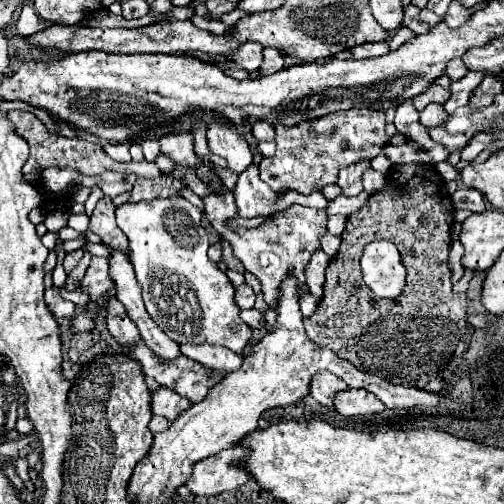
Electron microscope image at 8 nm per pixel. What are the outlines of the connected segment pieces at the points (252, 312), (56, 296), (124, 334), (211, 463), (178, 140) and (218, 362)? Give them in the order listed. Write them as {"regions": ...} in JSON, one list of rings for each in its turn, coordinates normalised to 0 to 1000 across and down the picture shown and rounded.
{"regions":[[[[496,611],[496,615],[480,615],[476,619],[476,631],[496,647],[496,651],[508,651],[508,655],[520,655],[524,651],[524,627],[520,619],[512,619],[508,611]]],[[[115,567],[95,571],[91,583],[87,583],[87,595],[91,595],[95,611],[107,619],[107,627],[111,627],[115,639],[123,639],[127,631],[147,631],[147,615],[151,615],[151,607],[147,607],[143,599],[135,599],[135,595],[123,591]]],[[[226,587],[210,591],[210,647],[218,655],[218,663],[230,671],[230,679],[238,687],[266,687],[278,675],[274,651],[270,643],[254,631],[242,599],[234,599]]],[[[460,885],[437,901],[413,905],[381,925],[381,944],[365,964],[389,984],[425,984],[452,972],[464,972],[492,956],[492,937],[468,921],[484,909],[488,893],[480,885]]],[[[357,262],[357,266],[333,266],[313,278],[317,282],[317,302],[345,321],[373,321],[377,329],[393,333],[393,313],[385,306],[385,282],[377,262]]],[[[357,683],[357,698],[409,730],[448,738],[456,742],[460,734],[472,734],[480,722],[480,706],[464,702],[452,690],[440,687],[421,687],[421,683]]]]}

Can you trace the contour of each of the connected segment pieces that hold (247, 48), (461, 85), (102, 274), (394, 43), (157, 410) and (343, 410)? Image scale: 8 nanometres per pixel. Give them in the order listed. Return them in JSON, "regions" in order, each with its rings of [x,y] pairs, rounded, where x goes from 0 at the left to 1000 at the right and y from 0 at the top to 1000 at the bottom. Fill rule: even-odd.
{"regions":[[[[488,83],[484,91],[476,91],[476,99],[464,99],[460,107],[452,107],[448,119],[464,123],[472,135],[504,143],[520,127],[520,91],[508,83]]],[[[929,143],[921,155],[913,155],[913,159],[905,159],[905,163],[893,167],[893,183],[897,183],[897,190],[893,190],[893,198],[881,206],[881,214],[885,214],[885,222],[889,222],[893,230],[901,226],[905,214],[929,206],[929,198],[937,194],[944,171],[956,163],[960,151],[968,151],[968,147]]],[[[183,512],[183,524],[163,556],[163,571],[175,571],[179,595],[194,595],[218,571],[226,571],[222,552],[214,544],[214,512]]],[[[796,54],[788,63],[786,69],[782,69],[776,79],[770,83],[774,97],[788,99],[796,89],[806,85],[810,79],[813,79],[817,73],[821,73],[825,67],[815,62],[812,56]]],[[[317,766],[306,782],[302,782],[302,821],[325,825],[337,837],[345,837],[353,829],[357,817],[373,813],[381,806],[381,798],[373,798],[373,790],[349,782],[345,774]]],[[[690,770],[667,782],[663,813],[679,825],[722,825],[722,821],[758,817],[766,813],[766,806],[742,782],[730,782],[726,774]]]]}

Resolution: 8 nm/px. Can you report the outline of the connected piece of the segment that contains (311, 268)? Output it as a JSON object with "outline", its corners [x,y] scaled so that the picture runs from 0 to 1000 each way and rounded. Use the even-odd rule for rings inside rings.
{"outline":[[[627,496],[627,504],[619,504],[611,528],[607,528],[607,563],[615,571],[615,579],[627,587],[627,591],[639,591],[639,567],[643,567],[643,536],[651,528],[655,512],[647,508],[643,496]]]}

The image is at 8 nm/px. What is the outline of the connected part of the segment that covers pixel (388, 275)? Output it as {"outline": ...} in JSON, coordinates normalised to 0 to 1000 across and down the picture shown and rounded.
{"outline":[[[746,476],[734,480],[730,488],[722,488],[722,504],[718,504],[718,544],[722,544],[722,560],[726,567],[754,591],[790,591],[802,575],[802,552],[806,552],[806,536],[794,520],[794,504],[790,492],[770,480],[770,476]]]}

